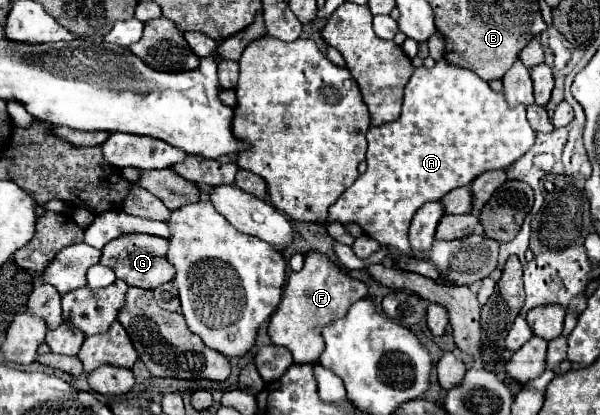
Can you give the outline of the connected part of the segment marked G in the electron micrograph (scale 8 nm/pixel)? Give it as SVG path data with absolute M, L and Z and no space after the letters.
M126 234L126 236L114 238L102 248L100 264L114 268L116 276L124 280L128 286L140 286L140 288L152 290L174 278L174 266L166 260L166 250L168 250L166 238L148 236L148 234Z

